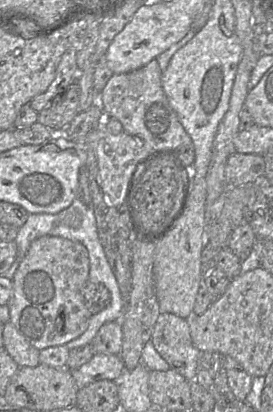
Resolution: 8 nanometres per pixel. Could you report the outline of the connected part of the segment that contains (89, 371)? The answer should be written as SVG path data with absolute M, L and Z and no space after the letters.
M95 353L78 369L71 370L77 387L80 389L97 380L117 380L125 370L120 355Z

